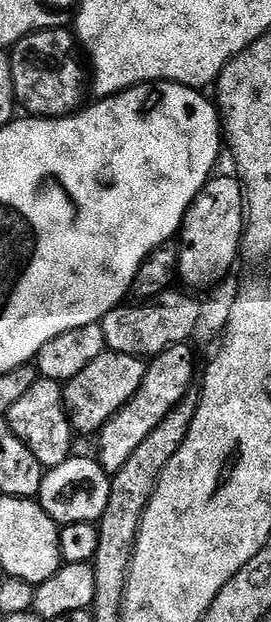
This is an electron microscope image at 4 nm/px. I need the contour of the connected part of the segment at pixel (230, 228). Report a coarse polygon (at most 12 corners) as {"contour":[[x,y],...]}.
{"contour":[[233,175],[202,187],[178,229],[176,276],[210,288],[240,257]]}

